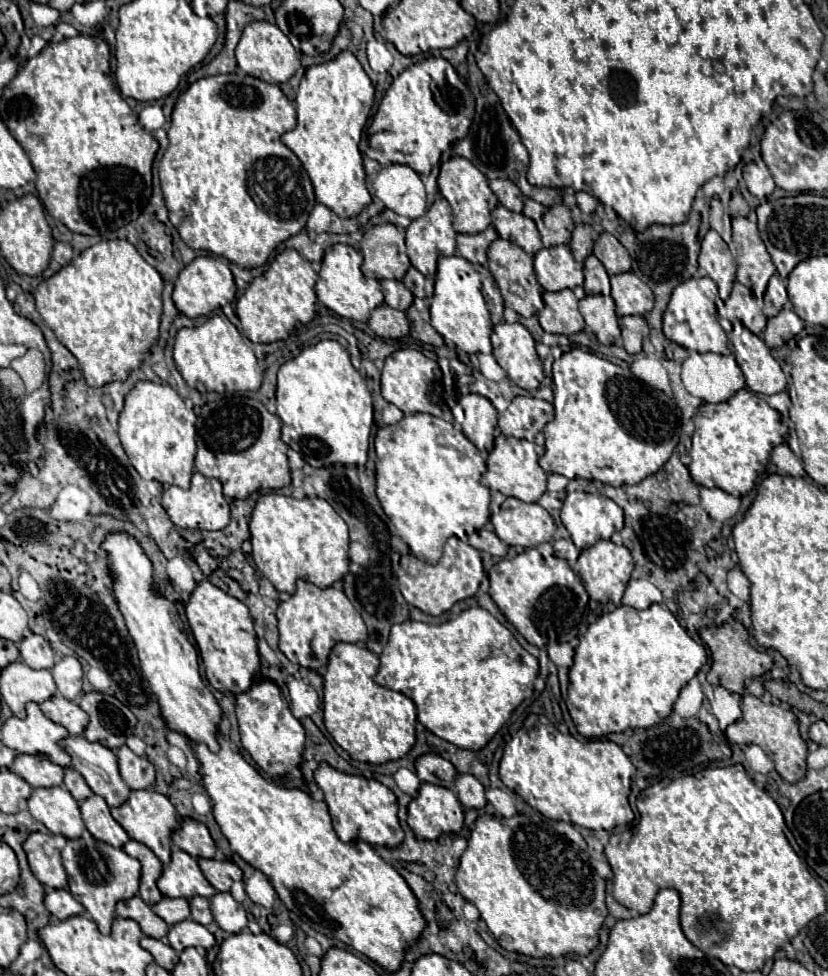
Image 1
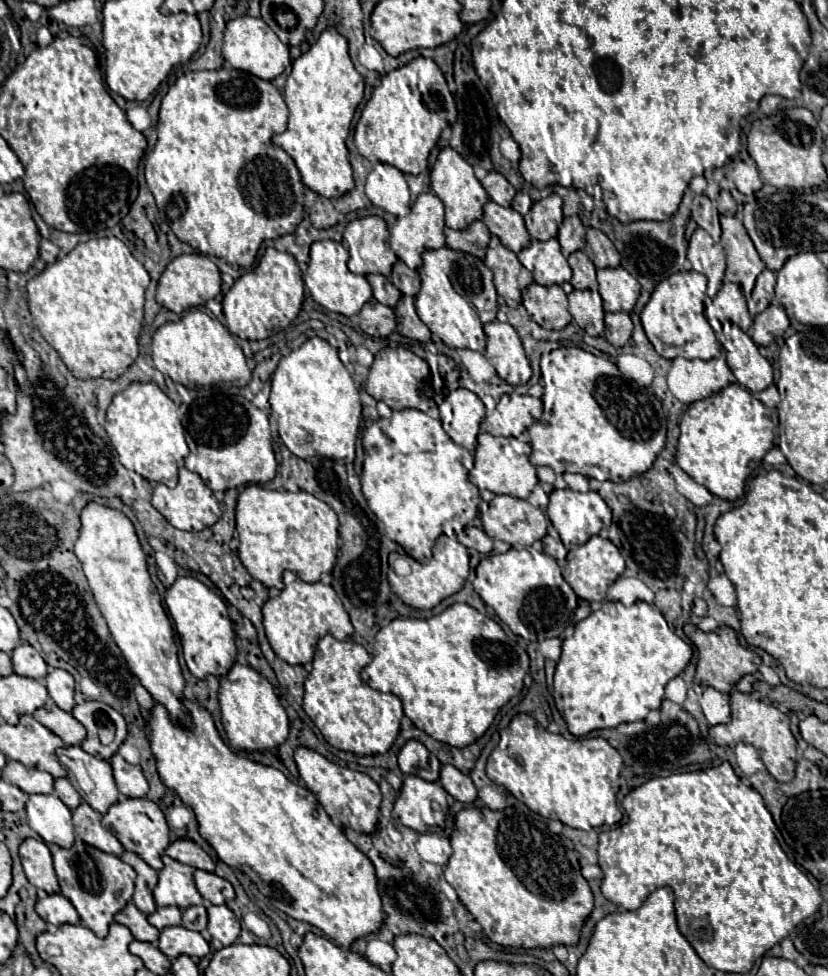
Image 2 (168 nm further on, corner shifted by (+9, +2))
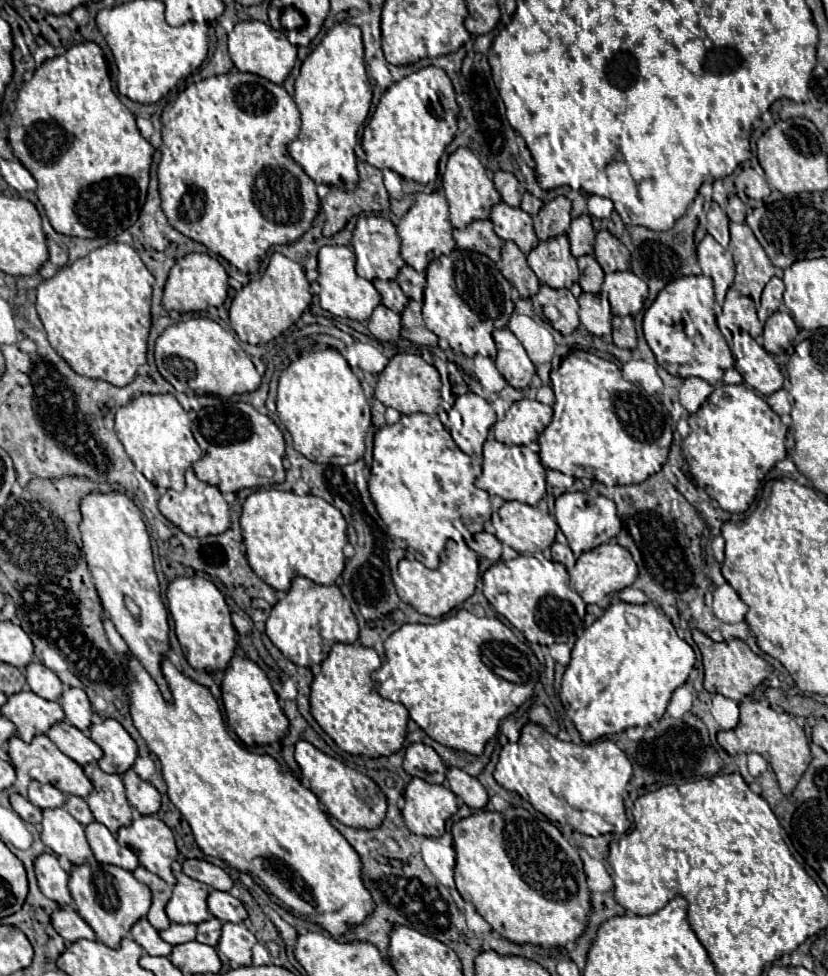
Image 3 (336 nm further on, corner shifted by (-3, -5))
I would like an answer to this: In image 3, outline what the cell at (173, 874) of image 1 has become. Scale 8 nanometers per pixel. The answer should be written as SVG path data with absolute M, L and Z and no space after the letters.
M174 865L174 893L166 905L166 913L174 923L202 923L210 919L210 911L206 905L208 887L188 875L182 873L180 865Z

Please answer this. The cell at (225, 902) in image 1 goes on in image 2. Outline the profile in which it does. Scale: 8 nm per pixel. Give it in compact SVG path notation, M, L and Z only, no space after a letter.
M208 904L208 932L212 938L220 940L222 946L230 946L240 936L240 922L228 906Z

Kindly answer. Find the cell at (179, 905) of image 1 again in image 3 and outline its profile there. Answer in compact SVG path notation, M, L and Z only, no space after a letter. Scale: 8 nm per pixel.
M170 923L168 929L160 931L160 937L168 941L170 945L180 945L186 941L192 941L196 937L196 925L180 925L180 923Z

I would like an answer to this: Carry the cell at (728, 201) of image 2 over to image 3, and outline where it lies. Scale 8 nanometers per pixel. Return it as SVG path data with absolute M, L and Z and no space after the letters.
M732 196L729 198L726 213L730 221L738 223L744 222L746 218L746 210L746 205L738 196Z

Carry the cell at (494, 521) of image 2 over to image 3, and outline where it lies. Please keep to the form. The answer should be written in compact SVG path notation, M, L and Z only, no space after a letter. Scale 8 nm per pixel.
M506 501L498 511L500 523L496 537L522 555L532 555L548 549L554 543L558 525L538 507L518 501Z

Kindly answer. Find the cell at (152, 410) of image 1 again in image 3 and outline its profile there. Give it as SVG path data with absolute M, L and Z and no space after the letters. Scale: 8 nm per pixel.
M170 393L140 395L116 413L116 435L136 469L156 487L174 491L184 489L186 469L202 459L202 451L190 431L190 425L192 421L188 419L188 413Z

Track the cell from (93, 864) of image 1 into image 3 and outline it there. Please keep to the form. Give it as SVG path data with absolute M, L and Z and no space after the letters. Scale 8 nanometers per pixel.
M94 859L70 867L68 889L74 899L76 911L94 929L96 939L112 949L120 947L120 939L150 909L150 889L144 883L140 883L130 871L122 867L96 863Z

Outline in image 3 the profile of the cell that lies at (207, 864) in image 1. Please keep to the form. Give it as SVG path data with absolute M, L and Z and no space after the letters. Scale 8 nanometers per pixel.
M216 889L210 891L208 909L214 917L218 917L222 921L230 921L230 923L240 923L248 917L244 903L226 891L216 891Z

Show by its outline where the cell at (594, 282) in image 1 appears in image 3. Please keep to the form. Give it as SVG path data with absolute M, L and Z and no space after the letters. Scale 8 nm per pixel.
M584 255L578 257L578 267L580 267L580 287L586 293L600 293L602 283L604 283L604 271L596 263L594 255Z

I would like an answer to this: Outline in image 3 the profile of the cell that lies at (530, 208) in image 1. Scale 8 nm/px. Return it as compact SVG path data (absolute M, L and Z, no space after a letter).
M524 193L520 209L524 209L528 215L536 217L536 215L538 215L538 211L540 211L540 207L542 207L542 201L540 201L540 199L536 199L532 193Z

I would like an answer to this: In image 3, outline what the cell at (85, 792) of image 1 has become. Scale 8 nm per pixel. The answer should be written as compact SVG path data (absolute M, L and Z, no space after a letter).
M68 795L64 807L66 807L66 811L68 811L76 821L80 821L82 825L88 825L88 823L94 821L94 815L92 815L88 803L86 803L82 797L78 797L78 795Z

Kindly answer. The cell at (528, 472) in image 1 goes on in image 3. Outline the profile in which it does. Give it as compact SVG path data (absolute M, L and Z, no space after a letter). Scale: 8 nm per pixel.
M490 435L484 443L482 475L476 479L476 485L490 495L498 495L506 501L538 505L538 501L546 495L546 469L542 467L538 453L532 453L528 447L504 445Z

